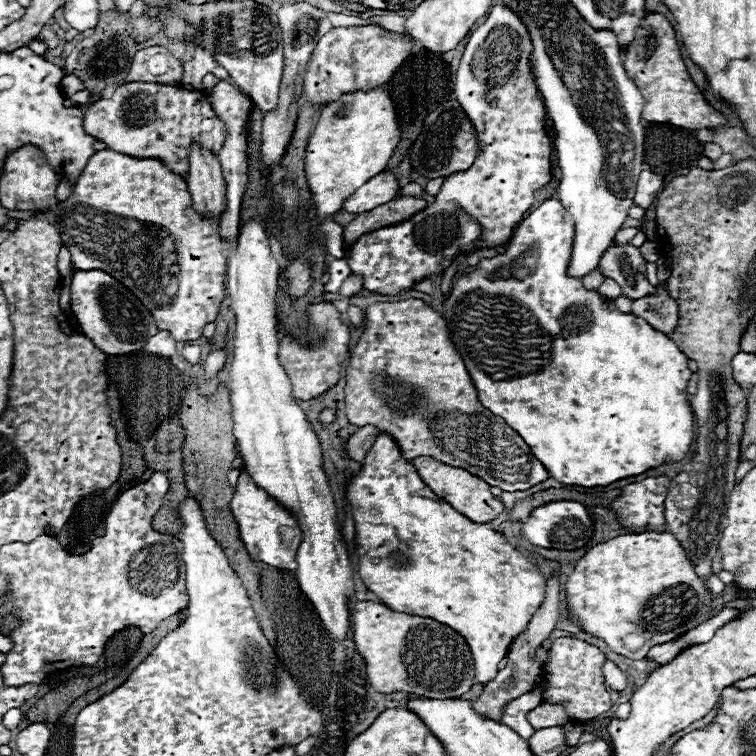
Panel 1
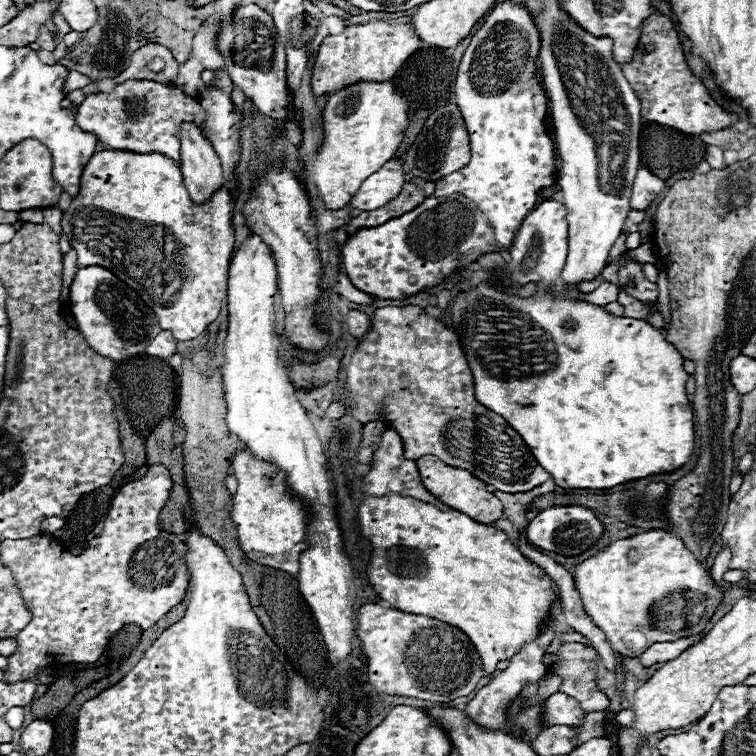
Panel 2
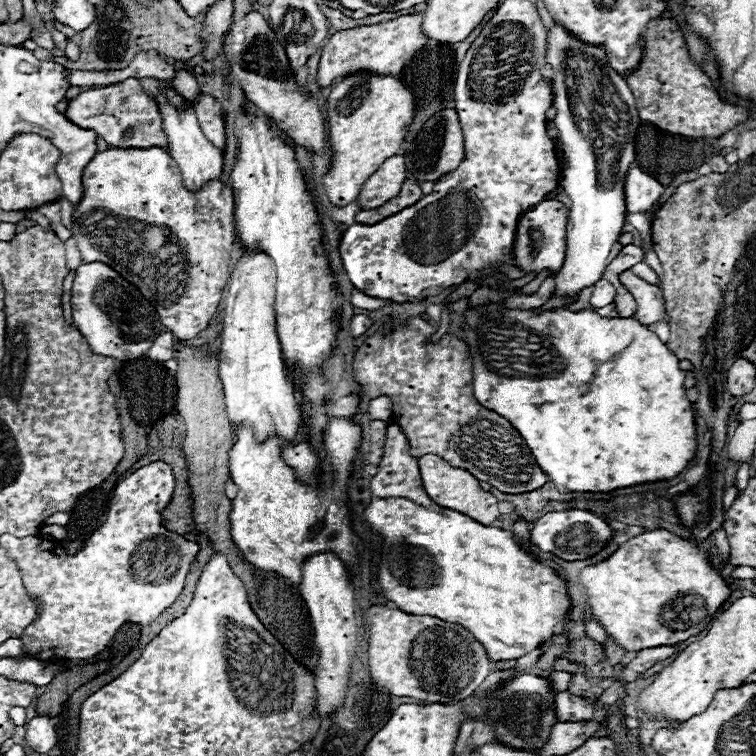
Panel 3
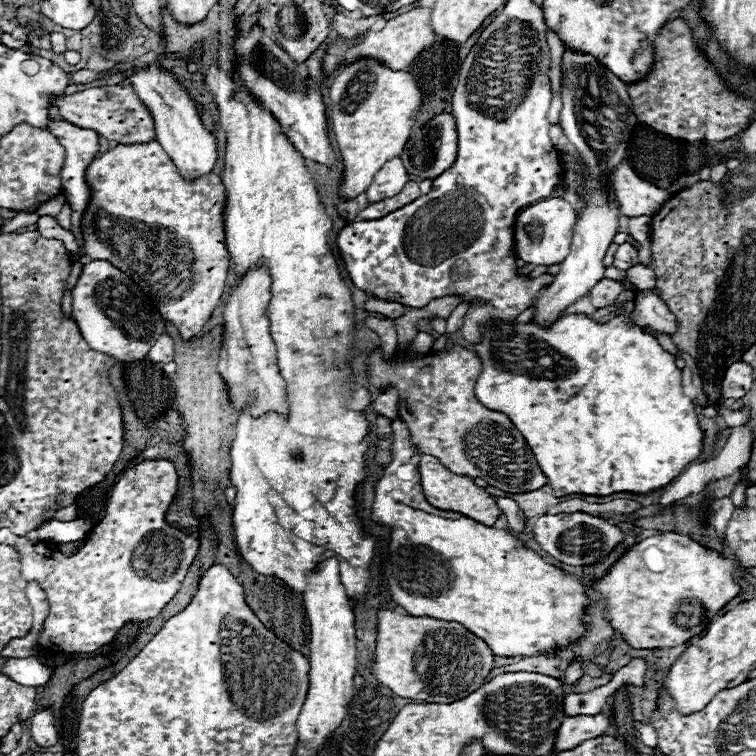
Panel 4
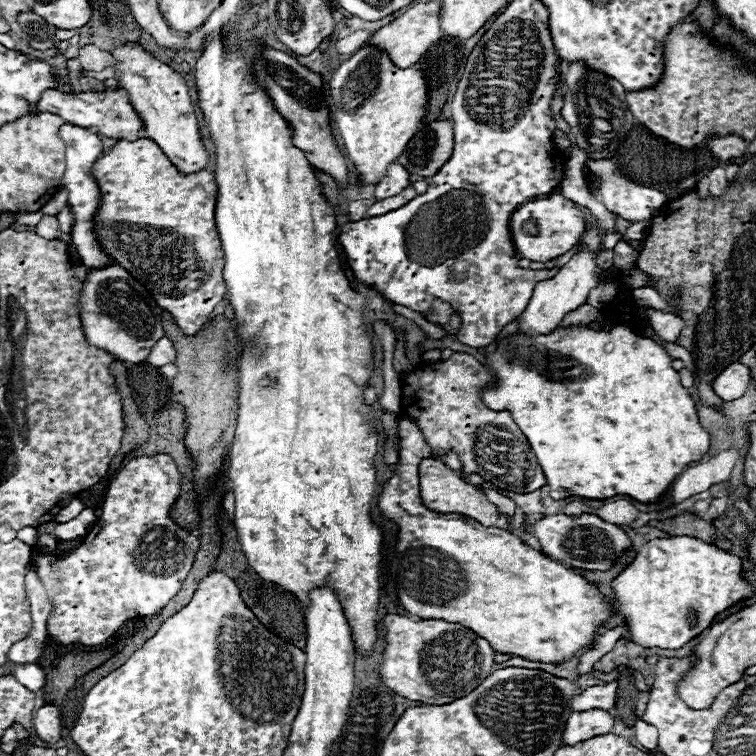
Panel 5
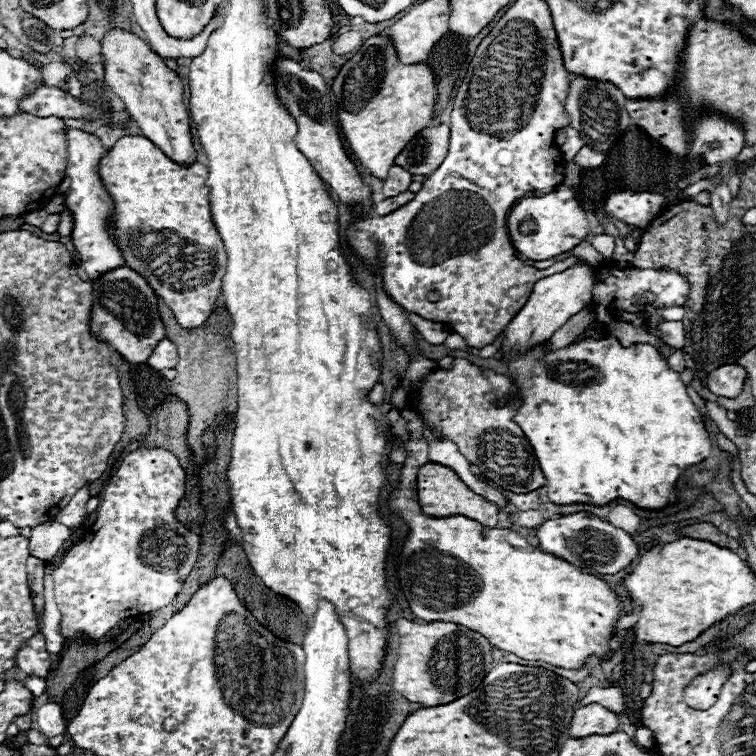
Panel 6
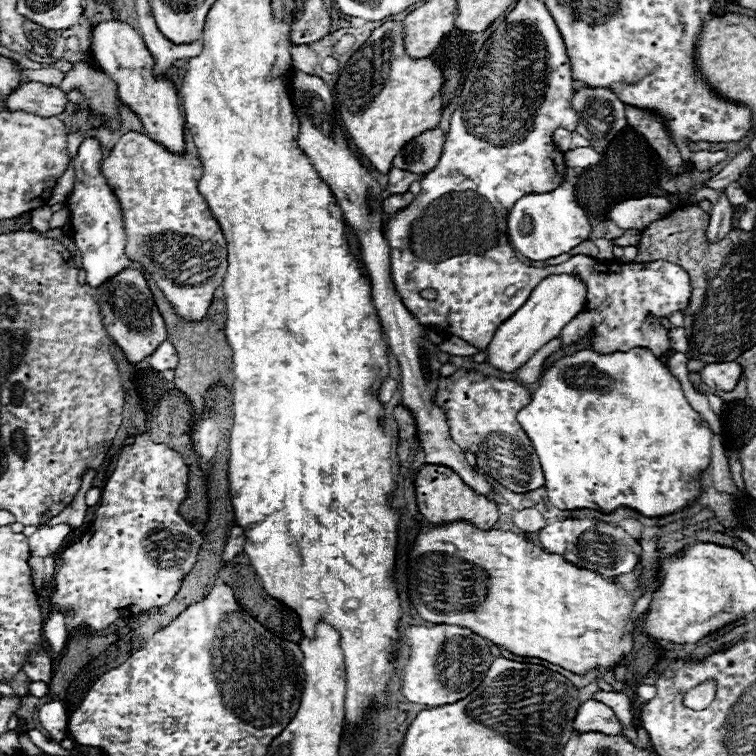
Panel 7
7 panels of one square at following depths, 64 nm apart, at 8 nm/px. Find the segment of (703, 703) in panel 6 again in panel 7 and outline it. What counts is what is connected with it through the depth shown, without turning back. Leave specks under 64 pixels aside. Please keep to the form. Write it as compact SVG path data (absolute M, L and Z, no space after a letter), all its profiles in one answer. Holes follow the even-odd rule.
M706 680L696 688L690 688L684 696L684 704L692 710L704 710L708 708L708 704L714 700L716 696L716 682L714 680Z

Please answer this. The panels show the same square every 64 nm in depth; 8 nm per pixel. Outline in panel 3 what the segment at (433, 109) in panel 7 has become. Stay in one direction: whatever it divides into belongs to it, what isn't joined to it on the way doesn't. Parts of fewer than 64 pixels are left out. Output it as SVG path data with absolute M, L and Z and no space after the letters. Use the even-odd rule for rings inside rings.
M360 72L332 86L326 112L332 158L322 176L322 186L334 206L346 206L356 200L368 176L372 176L384 160L400 152L408 126L412 124L414 96L394 76L380 78Z

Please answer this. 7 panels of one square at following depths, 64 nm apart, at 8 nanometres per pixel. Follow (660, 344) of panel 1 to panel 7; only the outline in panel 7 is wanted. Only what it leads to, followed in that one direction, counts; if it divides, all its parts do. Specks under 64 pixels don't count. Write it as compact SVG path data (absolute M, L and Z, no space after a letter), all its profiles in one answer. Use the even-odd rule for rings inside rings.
M562 182L556 190L544 194L522 196L508 214L508 238L514 250L530 260L548 260L570 252L580 242L588 240L590 222L586 212L578 206L574 186ZM586 346L574 354L564 354L562 358L558 358L556 362L552 362L548 368L542 370L542 374L536 382L536 388L532 390L530 404L518 412L518 422L524 428L526 436L532 440L532 446L534 446L540 466L544 470L544 478L546 478L544 486L548 490L548 500L552 506L556 506L560 510L592 508L592 510L600 510L600 512L612 512L618 506L628 506L632 510L638 510L644 516L666 516L666 514L678 512L678 510L694 504L694 500L698 498L698 488L700 488L700 484L698 484L700 470L704 470L710 464L712 432L710 432L706 420L702 420L700 414L686 400L680 380L648 348L632 348L628 352L598 354Z

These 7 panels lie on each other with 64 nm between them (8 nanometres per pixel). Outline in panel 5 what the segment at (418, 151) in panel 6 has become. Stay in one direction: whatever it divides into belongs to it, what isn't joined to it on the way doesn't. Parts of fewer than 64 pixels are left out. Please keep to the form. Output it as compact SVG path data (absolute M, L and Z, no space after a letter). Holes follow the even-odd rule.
M440 118L422 126L408 142L406 150L398 156L398 162L408 168L410 174L420 178L434 176L452 156L454 130L452 120Z

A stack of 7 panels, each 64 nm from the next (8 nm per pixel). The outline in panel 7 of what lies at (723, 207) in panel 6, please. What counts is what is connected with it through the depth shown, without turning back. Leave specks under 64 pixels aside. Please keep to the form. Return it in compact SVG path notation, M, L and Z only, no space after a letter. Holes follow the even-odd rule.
M720 192L718 202L712 206L712 216L710 216L710 226L708 226L708 240L716 242L724 238L730 232L732 224L732 204L728 202L726 194Z

